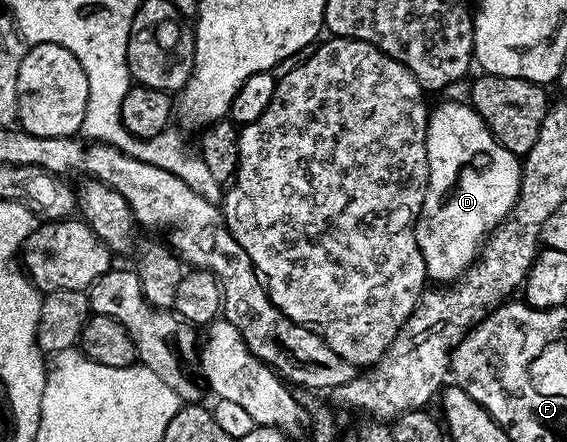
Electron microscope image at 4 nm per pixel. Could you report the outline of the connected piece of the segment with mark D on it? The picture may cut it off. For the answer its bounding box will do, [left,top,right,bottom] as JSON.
[423,101,521,283]

